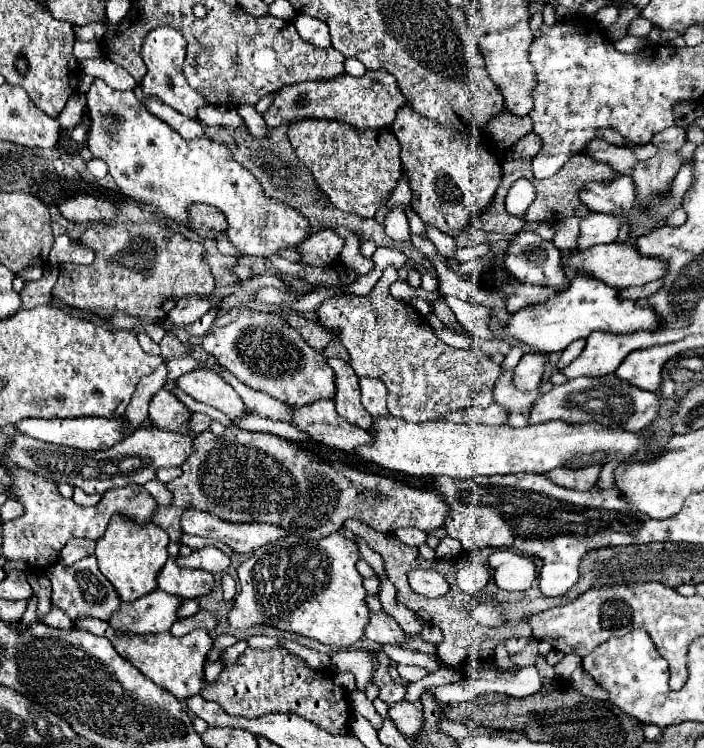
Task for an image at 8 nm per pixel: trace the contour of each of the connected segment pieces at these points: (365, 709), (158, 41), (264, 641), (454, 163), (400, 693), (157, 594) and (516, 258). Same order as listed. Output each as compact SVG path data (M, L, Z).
M354 690L354 692L350 692L350 704L352 704L352 708L354 708L356 714L364 716L364 718L372 724L372 728L374 728L376 732L382 730L382 726L384 726L384 718L376 712L376 708L374 708L374 704L368 700L366 692L362 692L362 690Z
M156 28L156 30L148 32L148 36L144 40L144 46L142 46L142 58L144 58L144 64L146 64L148 72L146 72L144 80L140 82L140 88L142 88L144 94L160 98L164 104L170 104L174 110L182 112L184 116L196 118L196 110L200 106L204 106L206 100L202 100L202 96L188 86L188 82L182 74L184 56L186 56L186 40L178 30L174 30L174 28Z
M250 636L246 638L246 642L250 648L276 648L278 646L278 642L268 636Z
M412 108L398 110L392 132L402 146L402 168L410 176L410 188L414 192L412 210L424 224L434 226L448 236L466 232L474 216L490 208L494 192L500 186L502 172L494 154L484 144L478 144L460 132L438 128L434 120L426 120Z
M390 682L390 684L384 684L380 688L380 700L384 700L386 704L400 702L400 700L404 700L408 686L410 686L410 682Z
M154 590L134 602L122 602L108 624L120 632L158 634L170 630L176 622L176 610L182 600L162 590Z
M518 232L506 250L506 268L522 284L552 286L556 294L568 290L570 280L560 266L558 248L532 232Z

